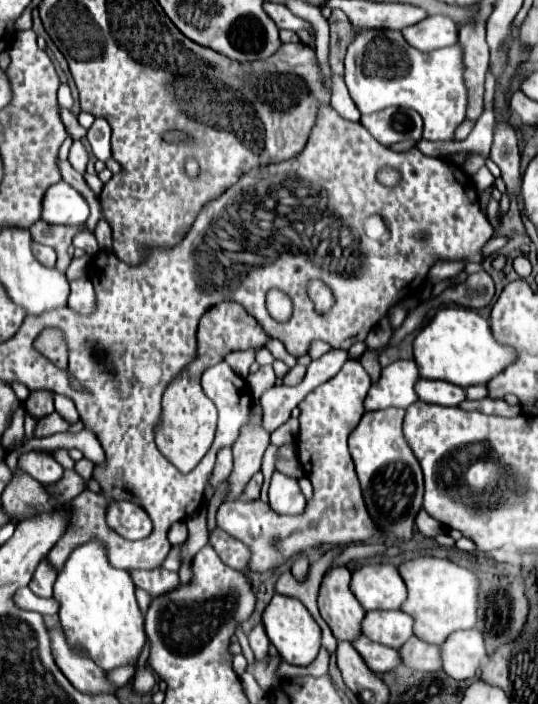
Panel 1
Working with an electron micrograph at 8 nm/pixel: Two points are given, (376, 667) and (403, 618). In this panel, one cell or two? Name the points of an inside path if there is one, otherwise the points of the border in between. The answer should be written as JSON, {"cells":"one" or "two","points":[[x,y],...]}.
{"cells":"two","points":[[362,634],[366,635],[369,639],[371,639],[371,641],[375,641],[375,643],[380,643],[381,645],[392,647],[393,649],[398,650]]}

